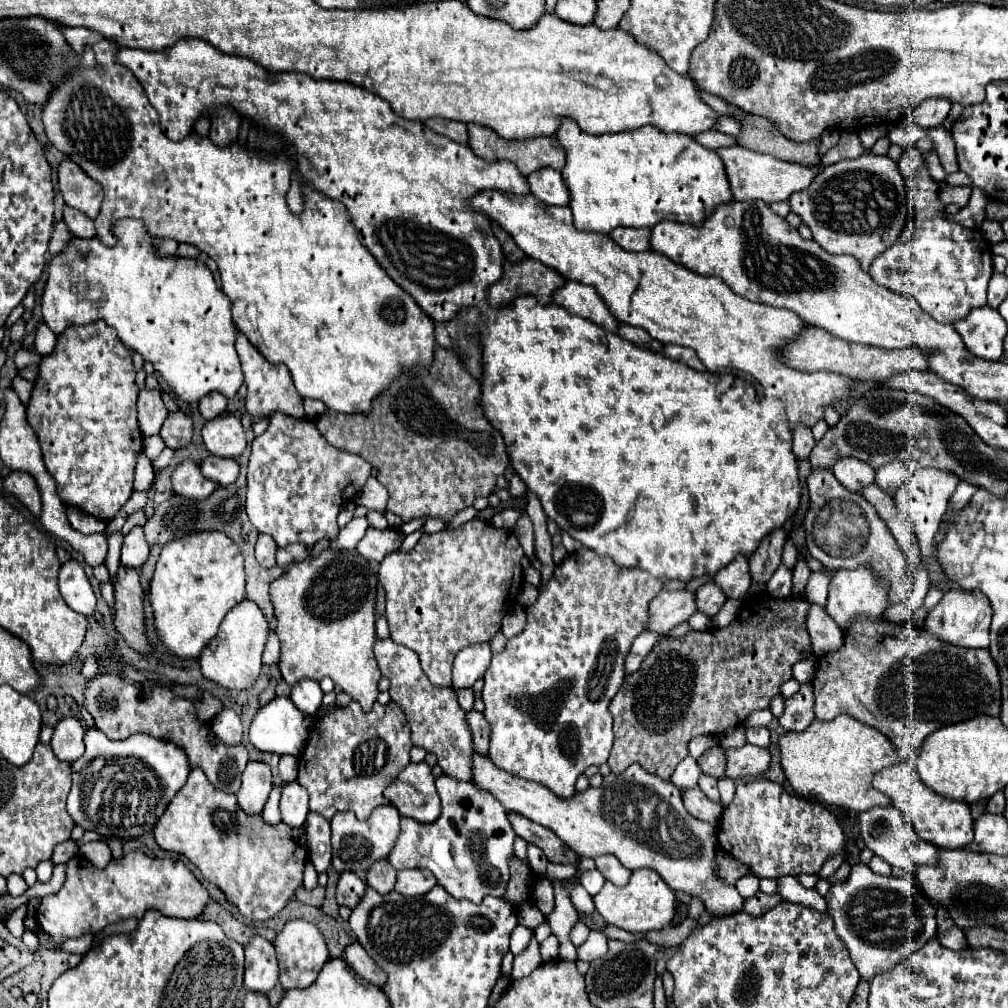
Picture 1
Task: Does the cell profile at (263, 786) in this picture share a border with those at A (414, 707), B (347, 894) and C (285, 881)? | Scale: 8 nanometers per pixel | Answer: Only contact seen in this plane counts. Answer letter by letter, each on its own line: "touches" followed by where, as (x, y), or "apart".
A: apart
B: apart
C: touches (243, 809)

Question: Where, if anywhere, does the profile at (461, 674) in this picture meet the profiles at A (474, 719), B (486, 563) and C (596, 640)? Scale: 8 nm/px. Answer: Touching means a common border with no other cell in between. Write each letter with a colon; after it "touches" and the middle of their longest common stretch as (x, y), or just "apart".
A: apart
B: touches (456, 655)
C: touches (488, 666)

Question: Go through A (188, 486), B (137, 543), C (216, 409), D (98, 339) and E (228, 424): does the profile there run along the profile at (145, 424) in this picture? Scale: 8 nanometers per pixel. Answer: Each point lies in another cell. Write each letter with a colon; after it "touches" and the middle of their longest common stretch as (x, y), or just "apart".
A: apart
B: apart
C: apart
D: touches (137, 415)
E: apart

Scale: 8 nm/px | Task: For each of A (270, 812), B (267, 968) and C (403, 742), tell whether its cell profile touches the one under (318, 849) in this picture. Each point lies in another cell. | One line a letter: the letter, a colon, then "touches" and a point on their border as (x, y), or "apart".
A: apart
B: apart
C: touches (320, 815)

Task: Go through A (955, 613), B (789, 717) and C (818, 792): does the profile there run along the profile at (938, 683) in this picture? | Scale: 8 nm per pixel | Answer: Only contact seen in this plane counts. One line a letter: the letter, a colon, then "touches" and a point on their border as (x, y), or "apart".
A: touches (952, 644)
B: touches (814, 700)
C: touches (862, 723)

